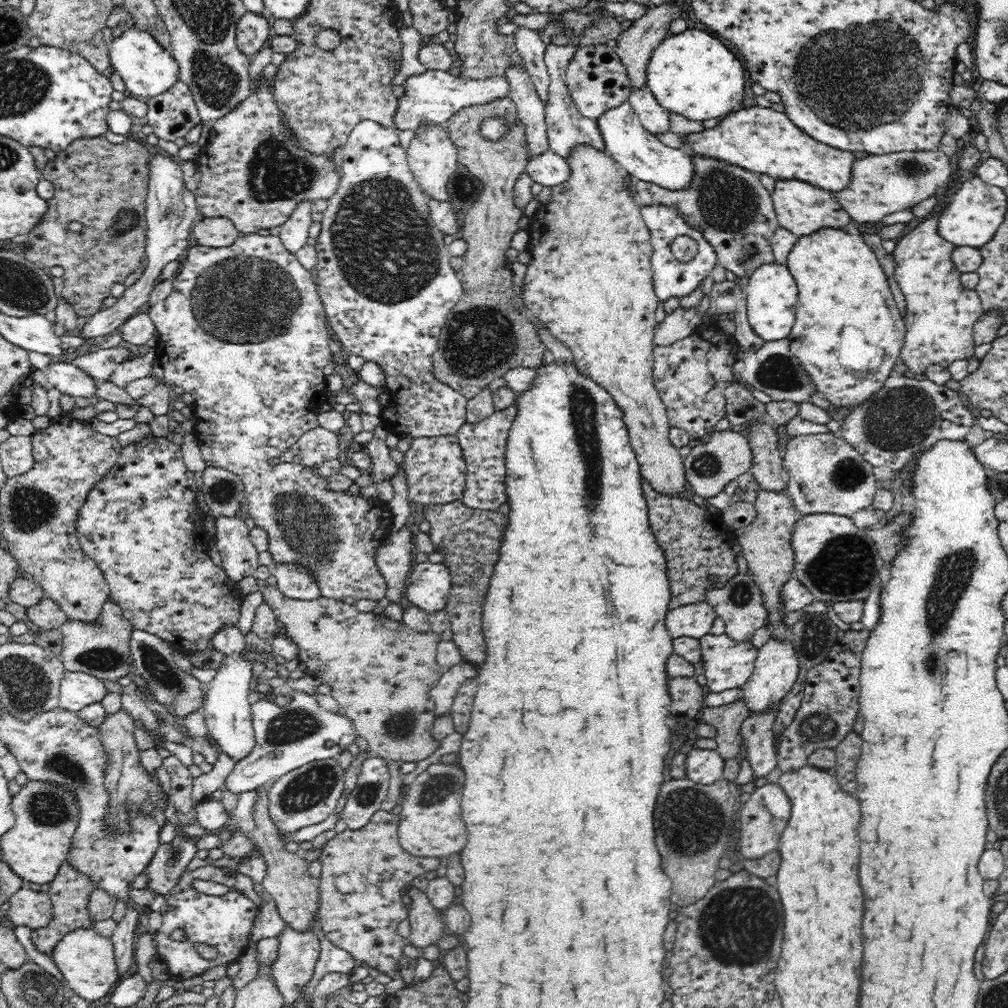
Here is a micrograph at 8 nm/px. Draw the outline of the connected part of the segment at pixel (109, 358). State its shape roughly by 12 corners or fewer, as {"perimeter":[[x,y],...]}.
{"perimeter":[[124,346],[99,349],[69,359],[96,382],[130,358]]}

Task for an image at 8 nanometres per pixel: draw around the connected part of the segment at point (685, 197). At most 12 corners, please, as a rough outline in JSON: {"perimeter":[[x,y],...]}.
{"perimeter":[[692,154],[684,190],[634,181],[640,206],[674,206],[748,278],[775,262],[779,226],[759,175]]}

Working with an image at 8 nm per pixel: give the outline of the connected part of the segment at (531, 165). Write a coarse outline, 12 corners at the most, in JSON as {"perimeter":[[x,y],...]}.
{"perimeter":[[550,150],[530,158],[533,183],[556,187],[571,178],[570,163]]}

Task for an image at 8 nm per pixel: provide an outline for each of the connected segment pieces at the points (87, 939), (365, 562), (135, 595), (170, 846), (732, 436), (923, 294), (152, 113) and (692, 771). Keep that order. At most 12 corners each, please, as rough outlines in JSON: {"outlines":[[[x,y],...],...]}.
{"outlines":[[[68,932],[51,957],[89,1003],[118,982],[111,938]],[[279,236],[189,247],[146,310],[274,563],[382,600],[379,498],[282,461],[335,358]],[[169,438],[120,452],[76,522],[112,603],[174,652],[237,624],[199,478]],[[196,822],[181,825],[172,842],[159,844],[146,868],[145,888],[171,892],[209,833]],[[730,428],[692,443],[689,493],[709,499],[750,472],[748,438]],[[940,212],[897,240],[910,375],[975,354],[983,313],[938,233]],[[190,87],[145,100],[148,124],[174,142],[201,124]],[[716,749],[686,754],[686,780],[712,784],[725,761]]]}

